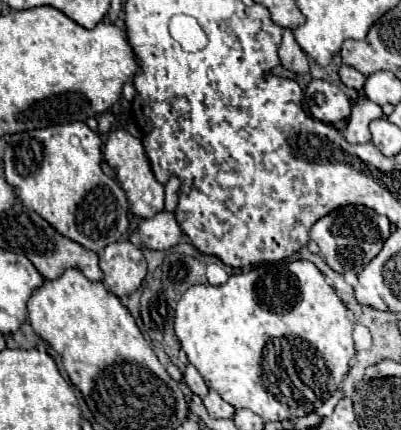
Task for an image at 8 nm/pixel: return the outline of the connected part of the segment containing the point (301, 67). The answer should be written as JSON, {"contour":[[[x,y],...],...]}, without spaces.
{"contour":[[[289,28],[283,32],[283,42],[281,42],[281,46],[279,46],[279,58],[281,58],[281,64],[283,64],[287,70],[293,70],[293,72],[297,72],[297,74],[309,72],[307,56],[305,56],[305,52],[301,50],[301,46],[295,42],[293,32],[291,32]]]}

